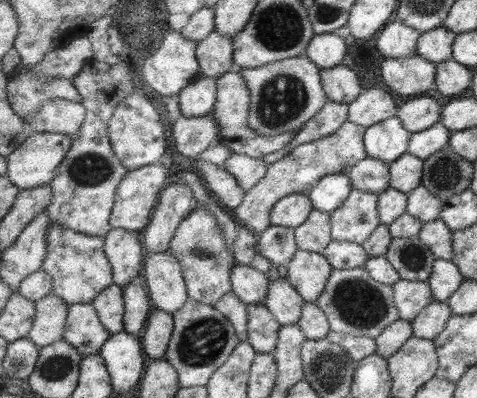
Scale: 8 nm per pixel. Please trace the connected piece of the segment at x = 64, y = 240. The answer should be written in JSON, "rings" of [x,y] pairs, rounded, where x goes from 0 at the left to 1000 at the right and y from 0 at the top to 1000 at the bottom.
{"rings":[[[113,555],[101,570],[101,643],[88,666],[111,698],[111,736],[145,766],[193,761],[195,754],[237,709],[237,668],[220,633],[220,595],[176,588]]]}

